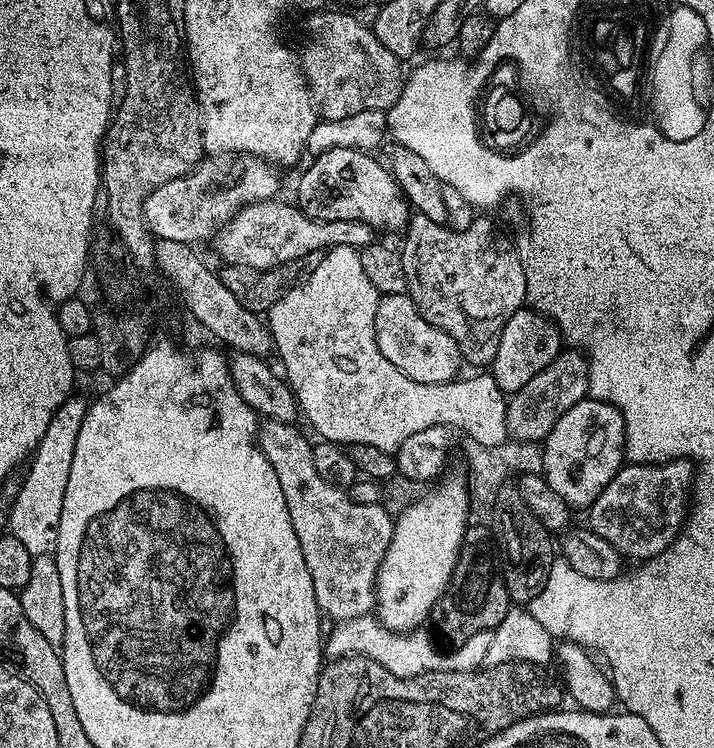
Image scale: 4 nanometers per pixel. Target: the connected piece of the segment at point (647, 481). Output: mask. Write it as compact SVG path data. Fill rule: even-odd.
M687 458L665 460L663 464L625 463L587 509L587 527L598 534L598 538L606 538L606 542L629 561L643 562L662 554L684 527L689 485L693 480L694 465ZM684 484L688 484L688 488Z

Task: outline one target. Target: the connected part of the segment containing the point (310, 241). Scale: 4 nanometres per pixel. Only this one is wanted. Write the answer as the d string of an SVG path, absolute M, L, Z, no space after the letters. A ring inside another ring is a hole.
M273 198L246 206L218 234L220 256L225 265L237 264L243 268L277 268L294 262L311 252L338 246L357 250L373 243L374 229L361 220L312 220L295 203L283 204Z

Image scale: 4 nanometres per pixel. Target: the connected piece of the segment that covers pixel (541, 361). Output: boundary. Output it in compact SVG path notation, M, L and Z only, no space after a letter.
M525 306L512 315L506 326L502 326L502 338L498 338L498 354L494 354L492 359L490 375L504 393L517 392L530 382L530 378L534 378L534 374L546 370L560 351L562 337L558 326L548 316Z

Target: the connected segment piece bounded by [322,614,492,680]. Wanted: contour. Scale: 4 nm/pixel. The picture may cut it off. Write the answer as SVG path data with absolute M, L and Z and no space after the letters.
M375 615L359 616L349 620L341 620L331 625L332 633L325 635L322 640L322 652L328 660L340 660L343 656L365 656L378 666L386 666L390 674L410 679L412 676L421 676L423 672L467 672L476 670L484 664L486 646L490 646L491 632L479 632L469 643L457 647L447 656L439 652L432 645L430 637L424 630L410 632L395 632L380 623Z

